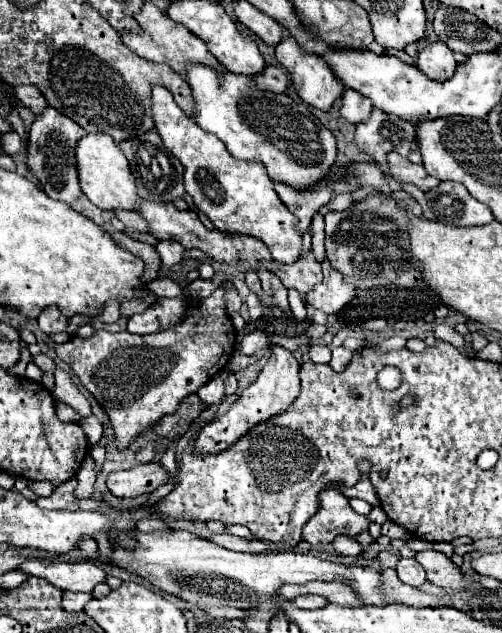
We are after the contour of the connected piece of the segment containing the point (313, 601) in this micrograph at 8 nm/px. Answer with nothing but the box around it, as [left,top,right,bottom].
[295,594,329,608]

